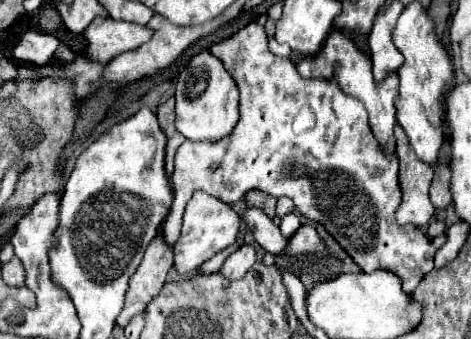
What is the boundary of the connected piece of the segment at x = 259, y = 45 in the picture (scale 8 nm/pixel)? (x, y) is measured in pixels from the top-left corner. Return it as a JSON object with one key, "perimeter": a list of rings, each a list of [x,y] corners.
{"perimeter":[[[250,22],[248,26],[244,26],[242,30],[238,30],[234,36],[214,44],[210,48],[210,52],[222,60],[224,68],[228,70],[228,74],[232,76],[238,90],[240,90],[240,120],[236,124],[236,128],[232,130],[230,136],[222,138],[222,140],[216,140],[216,142],[190,142],[186,140],[178,152],[176,152],[176,158],[174,158],[174,172],[172,172],[172,186],[174,186],[174,204],[172,204],[172,210],[164,222],[164,228],[162,228],[162,240],[168,244],[168,246],[174,246],[174,242],[178,240],[178,234],[180,234],[180,228],[182,228],[182,214],[184,214],[184,208],[186,208],[186,202],[192,198],[192,192],[196,190],[204,190],[228,204],[240,200],[248,190],[260,190],[264,194],[270,194],[274,198],[282,198],[282,196],[288,196],[294,200],[296,208],[300,210],[302,216],[306,216],[308,220],[314,220],[314,222],[320,222],[328,234],[352,256],[352,260],[362,268],[362,272],[374,272],[374,270],[390,270],[390,272],[396,272],[402,282],[404,282],[404,292],[414,292],[414,288],[420,284],[420,280],[434,268],[434,254],[436,254],[436,248],[432,244],[432,240],[418,228],[418,226],[400,226],[396,222],[396,208],[400,206],[402,202],[402,192],[400,192],[400,182],[398,182],[398,156],[396,154],[384,154],[384,150],[380,148],[378,140],[374,138],[372,130],[370,130],[370,124],[368,124],[368,112],[364,108],[364,104],[348,94],[344,94],[336,80],[324,80],[324,78],[302,78],[296,64],[290,60],[290,58],[280,58],[280,56],[274,56],[270,50],[268,50],[268,36],[266,36],[266,30],[264,26],[256,24],[256,22]]]}

